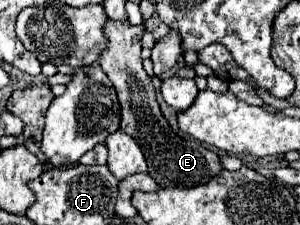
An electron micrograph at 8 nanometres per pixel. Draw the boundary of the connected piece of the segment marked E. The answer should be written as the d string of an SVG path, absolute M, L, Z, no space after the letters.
M107 20L103 26L103 34L107 38L107 48L99 54L99 64L103 72L113 82L119 104L121 104L121 130L127 132L141 146L145 160L149 164L149 176L159 186L197 186L213 176L217 176L223 166L219 162L219 152L197 142L185 140L177 136L159 110L159 102L155 98L155 88L151 76L143 70L141 64L141 38L145 32L145 24L133 26L129 22Z

